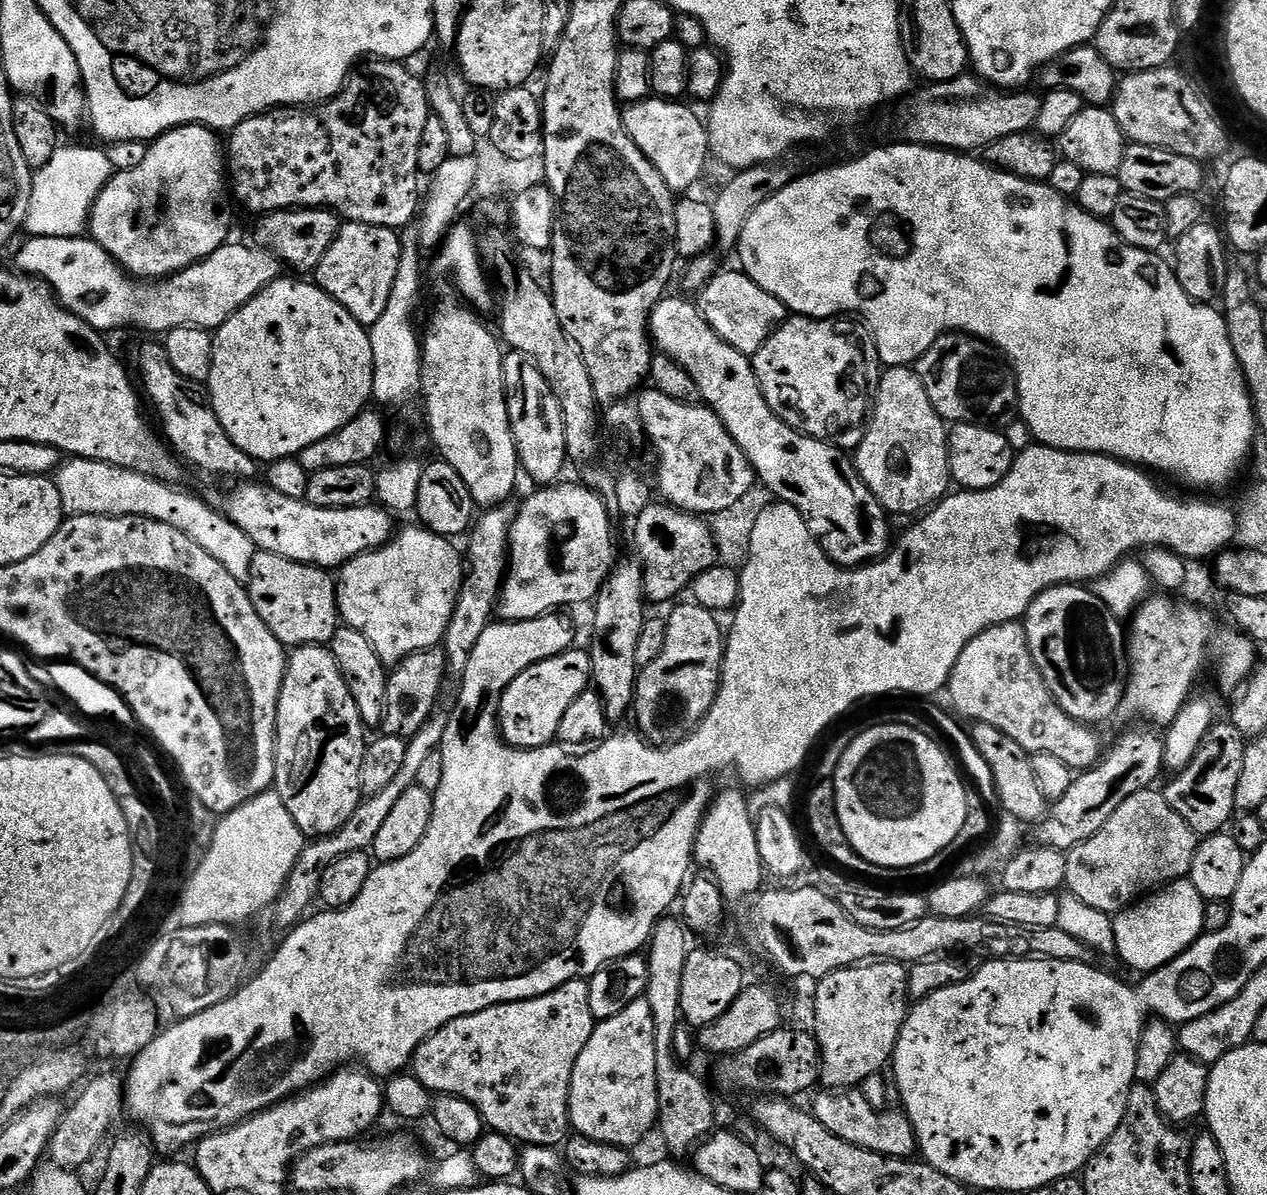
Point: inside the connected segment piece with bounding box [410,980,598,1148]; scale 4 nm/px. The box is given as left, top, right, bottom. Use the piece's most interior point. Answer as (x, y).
(513, 1062)

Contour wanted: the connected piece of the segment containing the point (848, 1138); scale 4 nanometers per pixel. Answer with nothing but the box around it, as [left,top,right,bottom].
[811,1090,918,1157]

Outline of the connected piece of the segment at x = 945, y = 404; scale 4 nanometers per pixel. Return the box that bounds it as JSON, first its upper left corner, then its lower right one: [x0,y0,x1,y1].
[918,332,1017,422]

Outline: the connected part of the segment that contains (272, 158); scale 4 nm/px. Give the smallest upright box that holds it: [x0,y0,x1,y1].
[226,58,430,230]

